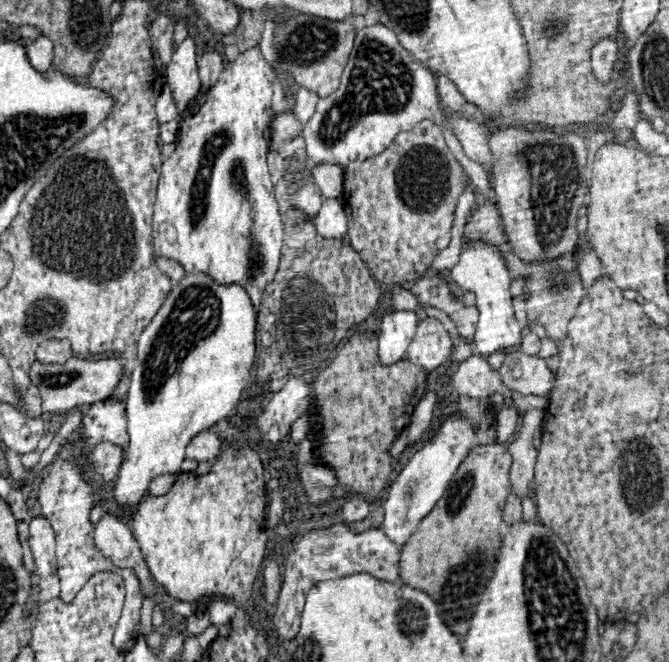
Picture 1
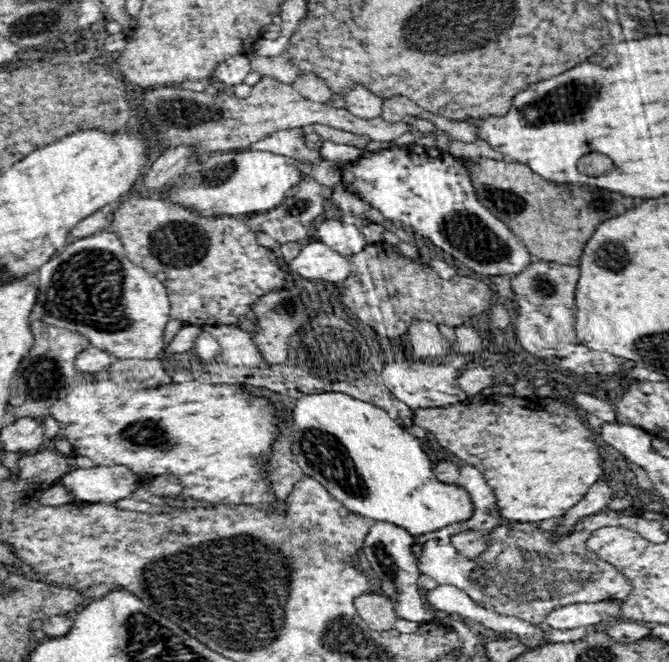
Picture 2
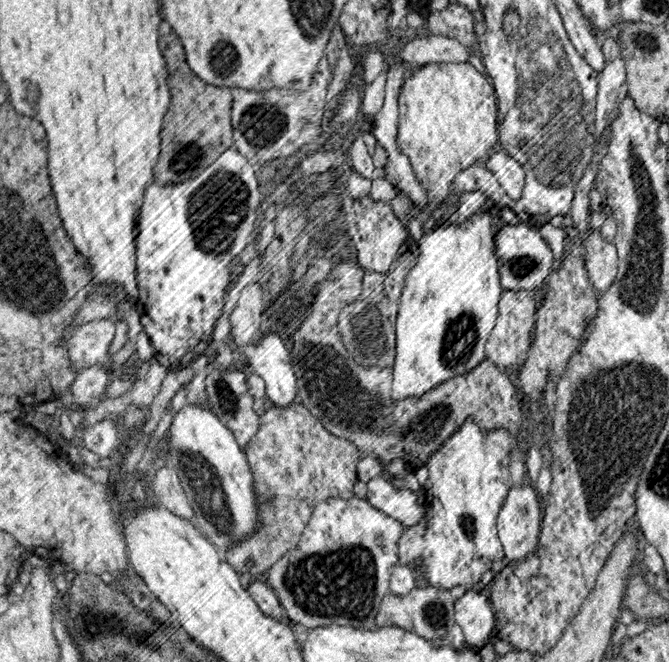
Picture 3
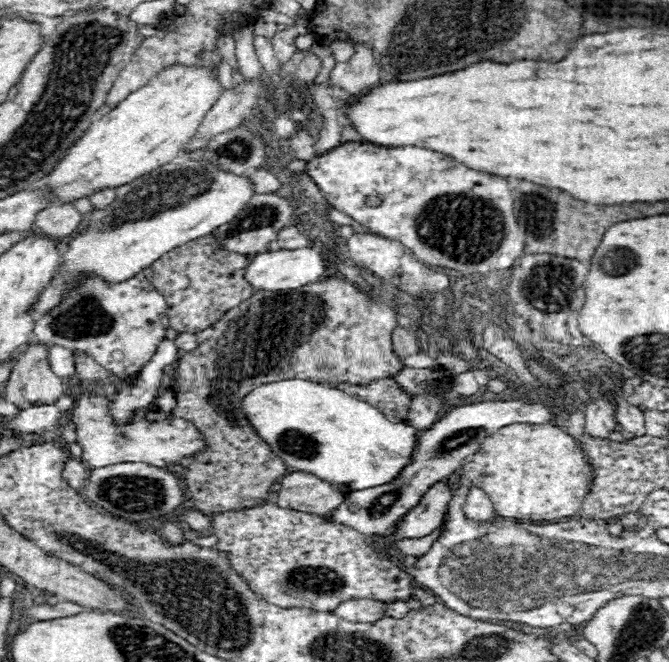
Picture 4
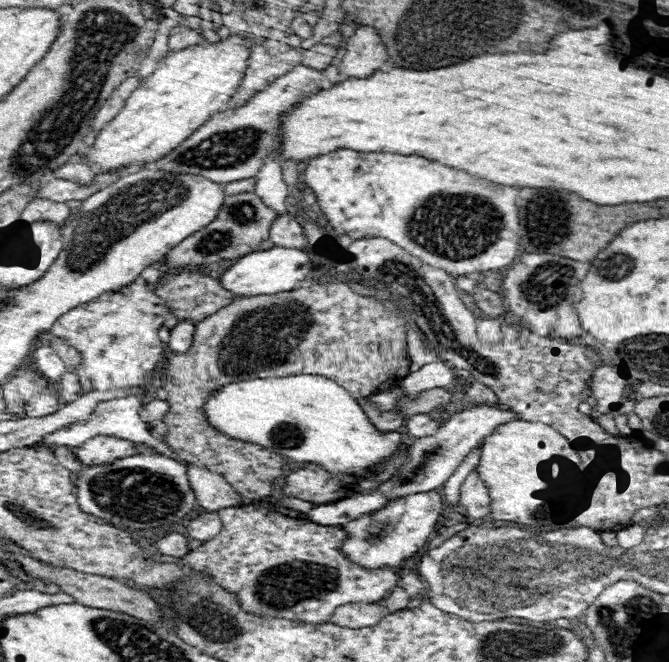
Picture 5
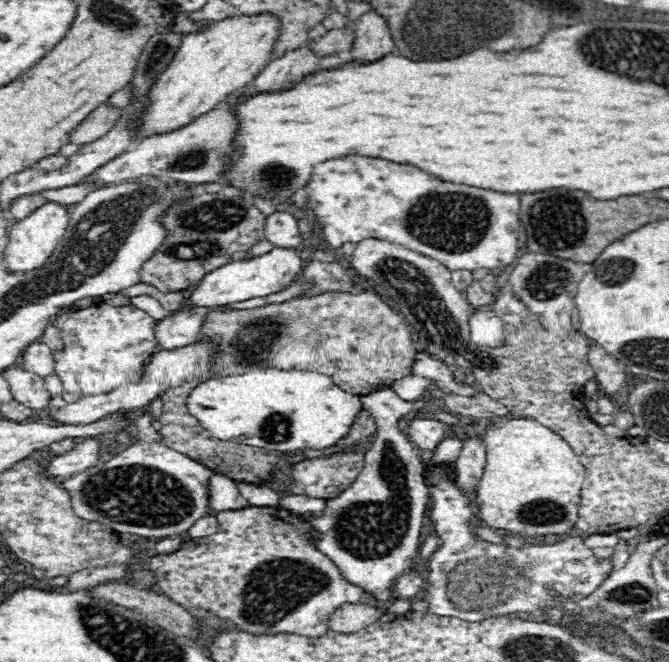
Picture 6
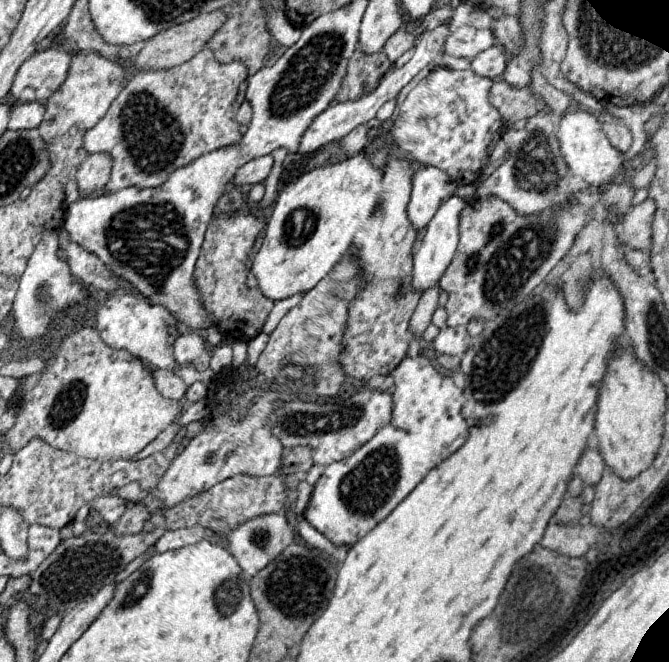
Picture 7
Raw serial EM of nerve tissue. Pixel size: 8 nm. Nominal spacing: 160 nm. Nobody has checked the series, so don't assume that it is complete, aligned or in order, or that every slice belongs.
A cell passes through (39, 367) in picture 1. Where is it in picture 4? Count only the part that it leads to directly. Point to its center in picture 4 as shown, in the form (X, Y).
(441, 450)

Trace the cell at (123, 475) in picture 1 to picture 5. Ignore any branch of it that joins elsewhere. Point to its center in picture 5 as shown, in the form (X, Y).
(305, 418)

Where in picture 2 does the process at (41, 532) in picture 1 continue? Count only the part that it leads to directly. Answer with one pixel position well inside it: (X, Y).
(573, 616)

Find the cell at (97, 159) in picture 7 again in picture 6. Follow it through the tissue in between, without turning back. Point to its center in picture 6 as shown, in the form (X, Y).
(351, 618)

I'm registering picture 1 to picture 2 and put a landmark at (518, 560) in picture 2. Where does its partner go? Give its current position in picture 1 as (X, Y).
(99, 505)

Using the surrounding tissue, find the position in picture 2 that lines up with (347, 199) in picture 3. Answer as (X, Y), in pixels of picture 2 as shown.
(457, 363)

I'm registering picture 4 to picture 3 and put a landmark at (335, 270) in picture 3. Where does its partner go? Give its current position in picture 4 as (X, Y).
(395, 339)

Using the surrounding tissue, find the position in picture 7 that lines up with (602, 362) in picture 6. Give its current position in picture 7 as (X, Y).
(161, 537)

